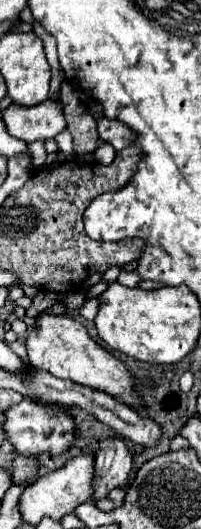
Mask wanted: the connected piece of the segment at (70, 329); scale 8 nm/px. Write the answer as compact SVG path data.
M40 314L26 340L26 348L28 348L30 366L38 370L46 370L56 378L72 380L76 384L102 390L110 396L120 396L124 404L138 408L138 412L144 412L142 402L134 396L136 386L128 368L118 358L114 358L108 350L98 346L78 320L68 316L58 316L58 314Z

